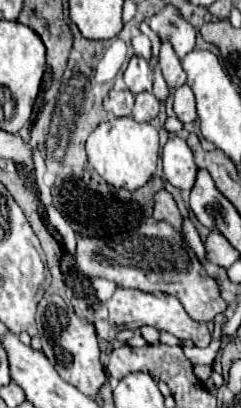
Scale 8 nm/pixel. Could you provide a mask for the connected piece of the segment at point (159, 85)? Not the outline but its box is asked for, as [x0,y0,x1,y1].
[150,59,168,103]

